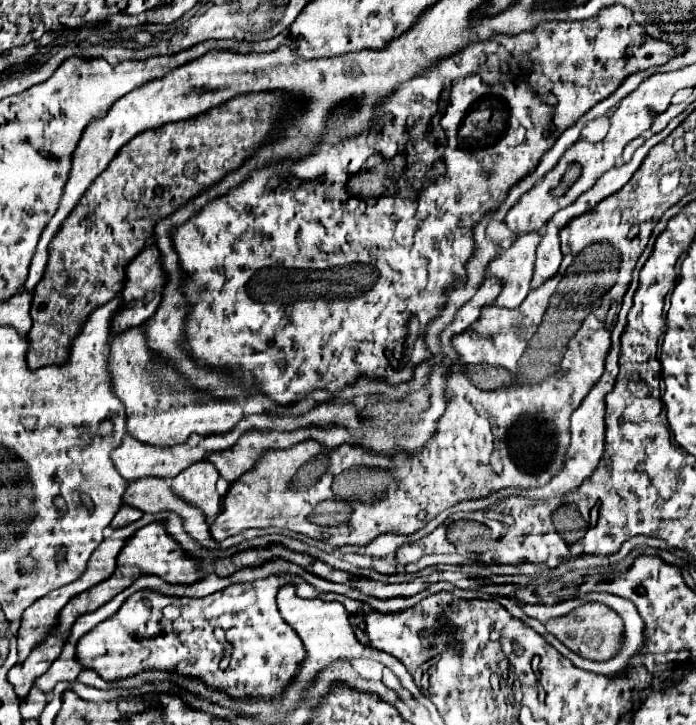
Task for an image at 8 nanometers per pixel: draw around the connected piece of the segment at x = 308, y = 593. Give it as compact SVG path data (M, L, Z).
M299 576L299 580L297 580L297 594L299 596L303 596L303 598L319 598L319 590L315 590L311 584L307 584L301 576Z

